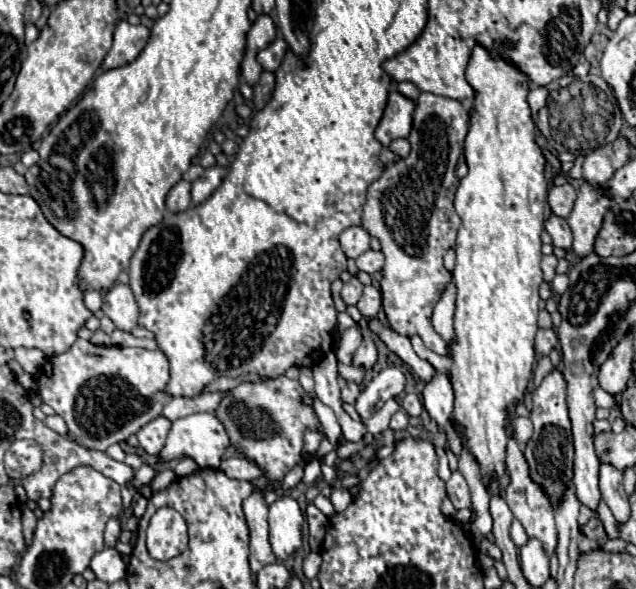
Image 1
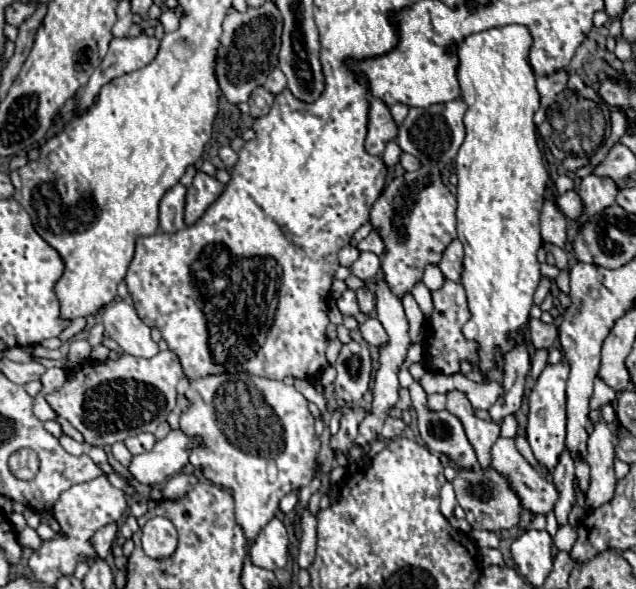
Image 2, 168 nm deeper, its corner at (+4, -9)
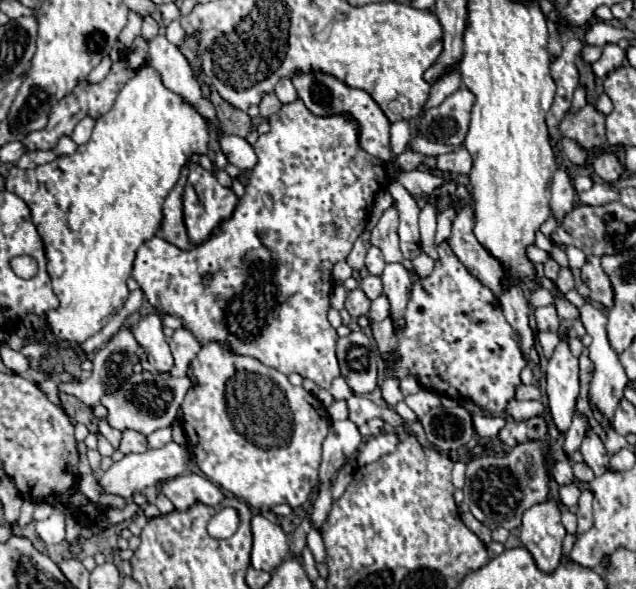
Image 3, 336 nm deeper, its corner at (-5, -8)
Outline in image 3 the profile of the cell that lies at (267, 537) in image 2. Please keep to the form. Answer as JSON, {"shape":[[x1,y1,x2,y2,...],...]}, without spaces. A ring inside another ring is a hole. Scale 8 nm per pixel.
{"shape":[[256,513,250,521,252,529,252,567,260,571,276,569,288,555,288,539,280,525]]}

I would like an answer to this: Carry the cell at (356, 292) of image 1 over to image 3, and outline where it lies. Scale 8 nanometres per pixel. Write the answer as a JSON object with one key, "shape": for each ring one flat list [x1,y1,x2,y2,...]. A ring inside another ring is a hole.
{"shape":[[358,287,354,291,348,291,348,297,346,297,346,311,358,319,360,315,368,315,370,311,370,299,366,297,366,293]]}

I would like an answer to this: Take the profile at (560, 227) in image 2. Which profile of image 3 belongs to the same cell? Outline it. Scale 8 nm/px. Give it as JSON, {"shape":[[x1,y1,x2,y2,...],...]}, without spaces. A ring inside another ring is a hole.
{"shape":[[558,169,554,173,554,181,552,181,552,199,550,199,550,207,558,219,558,223,562,221,562,217,574,209,574,201,576,201,576,189,572,185,570,175,564,169]]}

